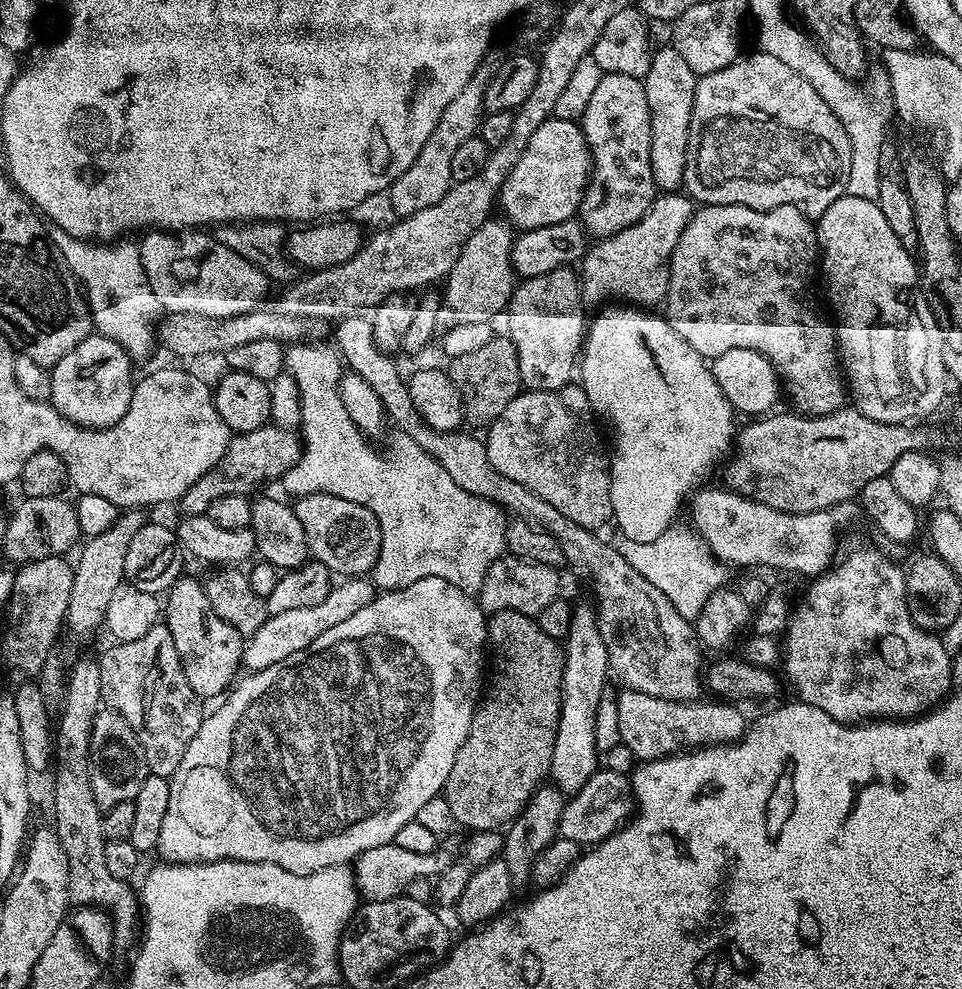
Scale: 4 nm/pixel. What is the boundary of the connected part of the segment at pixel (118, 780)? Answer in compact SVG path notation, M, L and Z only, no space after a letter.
M101 707L92 723L92 737L88 747L90 782L94 786L94 798L102 810L118 806L118 802L135 800L142 782L150 775L142 746L134 730L114 709Z

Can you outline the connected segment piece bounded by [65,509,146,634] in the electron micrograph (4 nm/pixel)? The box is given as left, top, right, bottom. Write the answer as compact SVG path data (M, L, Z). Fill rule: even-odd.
M129 509L121 513L114 525L106 532L89 537L85 543L73 571L70 598L67 604L65 623L78 634L88 634L103 625L106 607L110 604L111 595L122 584L125 574L126 550L130 548L134 534L146 522L141 509Z

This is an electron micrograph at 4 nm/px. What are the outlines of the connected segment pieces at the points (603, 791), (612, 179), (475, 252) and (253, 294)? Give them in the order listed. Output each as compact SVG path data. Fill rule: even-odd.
M598 770L584 786L567 797L560 819L559 835L581 846L601 844L605 838L624 827L633 812L634 797L629 777L618 772Z
M605 72L578 123L592 154L593 166L578 209L578 219L593 237L613 236L626 230L626 226L637 224L651 210L652 201L658 195L650 162L650 106L646 102L644 81L630 74Z
M489 218L474 230L448 272L444 284L448 284L444 288L444 304L452 315L452 324L492 322L499 312L501 315L508 307L508 300L516 288L518 277L512 268L511 257L514 228L511 223L501 220Z
M148 230L143 233L144 236L141 240L138 240L138 247L140 250L140 261L142 262L142 270L146 274L148 279L148 285L150 290L156 296L157 305L165 313L170 312L181 312L182 314L202 314L206 318L230 318L231 316L237 316L238 314L246 314L247 312L253 312L255 308L261 307L264 295L268 292L268 287L270 287L270 281L264 272L260 268L256 268L250 261L246 258L242 258L234 250L230 250L228 246L216 243L215 235L209 234L207 236L207 231L204 230Z

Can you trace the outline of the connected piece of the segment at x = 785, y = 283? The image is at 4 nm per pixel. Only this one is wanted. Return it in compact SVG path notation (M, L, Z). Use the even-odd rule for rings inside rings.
M706 204L693 211L692 220L686 226L686 230L682 230L682 234L678 238L678 246L674 246L672 261L668 264L668 294L664 298L662 312L668 325L678 334L682 334L682 338L686 338L686 342L690 342L690 346L694 346L694 350L698 350L698 354L702 354L706 358L721 356L731 348L749 348L760 352L783 373L787 383L789 380L793 384L792 392L796 395L797 402L800 403L799 411L801 413L811 417L825 416L845 407L846 376L842 371L842 357L838 351L833 321L827 315L824 317L820 313L820 304L816 301L815 294L812 293L812 267L815 264L817 267L818 245L813 221L800 213L794 206L763 209L742 206L741 204Z

